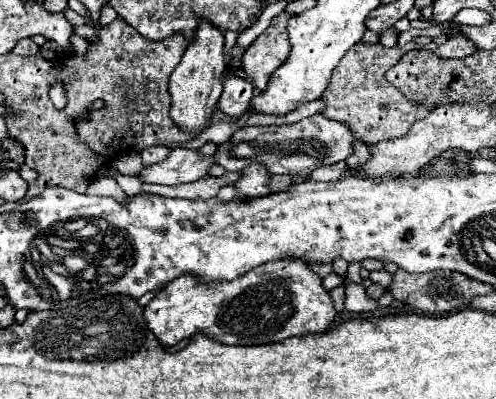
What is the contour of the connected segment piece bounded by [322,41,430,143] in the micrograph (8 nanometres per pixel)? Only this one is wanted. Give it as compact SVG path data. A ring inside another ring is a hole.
M412 41L408 45L400 47L382 47L382 45L364 45L356 43L340 61L340 65L334 69L328 89L324 91L322 99L328 103L324 115L328 119L336 119L340 123L346 123L354 137L358 137L364 143L378 143L386 139L396 139L400 135L406 135L408 129L416 119L424 119L430 111L422 105L414 105L408 101L392 83L386 81L386 71L400 61L402 55L418 49L418 45Z

